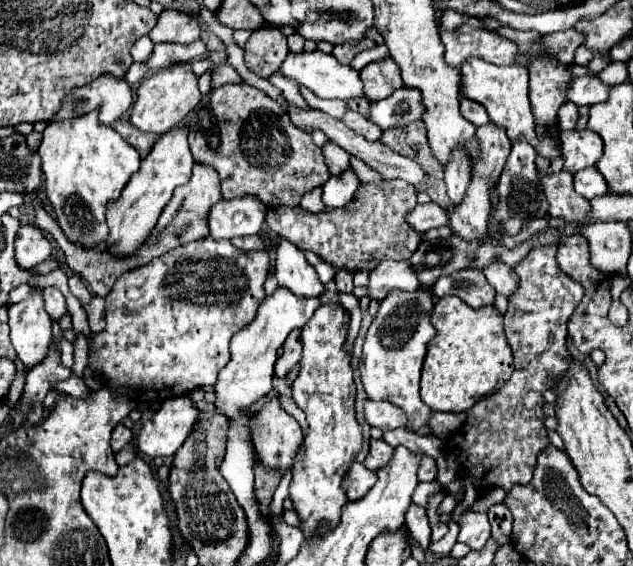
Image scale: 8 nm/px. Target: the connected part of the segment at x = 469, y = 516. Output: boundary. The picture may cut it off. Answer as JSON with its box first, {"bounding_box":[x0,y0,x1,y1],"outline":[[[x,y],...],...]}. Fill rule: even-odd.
{"bounding_box":[461,511,491,549],"outline":[[[465,511],[461,513],[461,543],[469,545],[471,549],[483,549],[491,537],[491,525],[485,513]]]}

